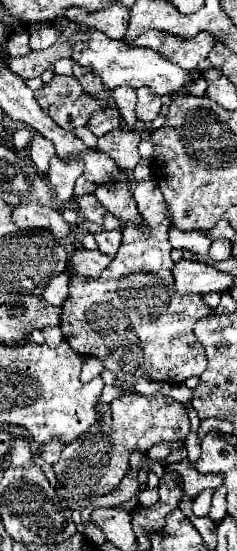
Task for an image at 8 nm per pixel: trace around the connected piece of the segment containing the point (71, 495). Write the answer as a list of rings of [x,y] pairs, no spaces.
[[[123,395],[111,403],[111,427],[91,427],[83,437],[65,445],[61,459],[53,465],[57,477],[57,495],[67,509],[85,509],[89,499],[113,493],[129,471],[133,451],[147,453],[161,441],[183,441],[189,433],[189,417],[183,403],[165,395]]]

